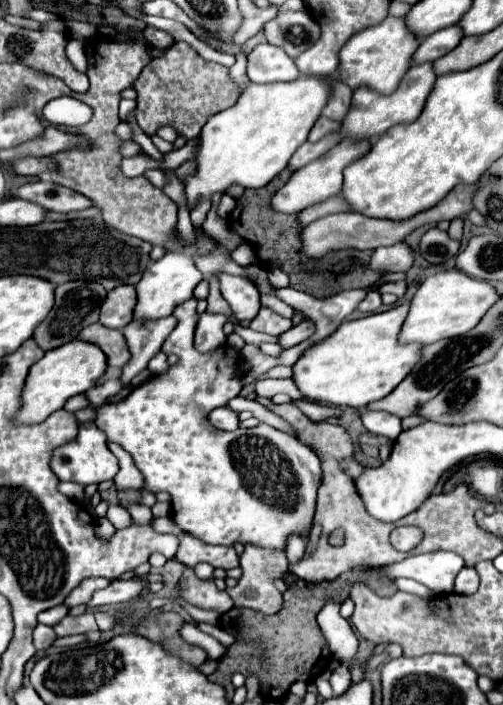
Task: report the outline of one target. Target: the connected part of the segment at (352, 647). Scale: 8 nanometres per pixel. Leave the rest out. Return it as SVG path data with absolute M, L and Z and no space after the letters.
M328 601L326 607L318 613L318 625L328 639L334 657L344 659L344 663L348 665L358 651L358 637L350 623L340 615L340 605Z

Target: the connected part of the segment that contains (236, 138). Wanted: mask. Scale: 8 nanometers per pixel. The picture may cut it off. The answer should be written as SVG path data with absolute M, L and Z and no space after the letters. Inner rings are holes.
M338 73L330 77L300 75L292 83L250 83L234 107L208 119L200 133L202 143L194 159L198 163L198 173L186 179L188 205L192 207L198 197L210 199L216 191L224 193L232 183L254 189L268 185L306 141L328 101L330 79L338 79Z

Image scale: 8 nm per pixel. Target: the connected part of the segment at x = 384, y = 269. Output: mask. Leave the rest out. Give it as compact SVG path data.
M402 241L392 247L380 247L374 251L370 259L370 269L378 273L388 273L388 271L408 271L414 263L414 253L410 247Z

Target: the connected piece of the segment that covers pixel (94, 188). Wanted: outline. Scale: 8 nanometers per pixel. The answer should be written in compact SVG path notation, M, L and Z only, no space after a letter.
M102 37L100 43L96 43L96 49L90 49L90 45L86 45L86 57L90 71L90 89L84 95L76 95L76 97L88 103L94 109L94 115L90 123L86 123L84 127L72 127L72 129L62 127L62 131L88 139L92 149L70 149L50 155L52 161L56 163L54 171L50 171L50 179L92 199L94 205L102 209L104 221L114 229L126 235L140 237L152 245L162 245L168 249L180 247L182 243L176 235L176 223L178 223L176 203L160 189L156 189L146 177L130 179L124 177L120 171L120 161L122 161L120 145L124 141L114 133L116 125L120 123L118 117L120 93L122 89L132 87L140 71L152 61L152 57L148 55L148 45L134 39L112 41Z

